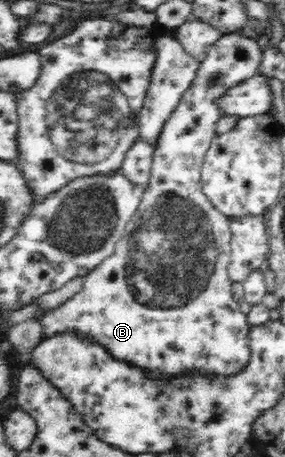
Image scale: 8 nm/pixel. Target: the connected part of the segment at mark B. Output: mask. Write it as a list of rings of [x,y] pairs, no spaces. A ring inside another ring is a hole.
[[[231,33],[222,35],[222,37],[209,47],[205,55],[205,59],[199,63],[199,67],[193,78],[193,83],[183,91],[179,105],[174,107],[173,113],[170,115],[167,122],[159,135],[159,141],[154,146],[154,159],[152,162],[151,179],[147,189],[140,193],[140,203],[138,210],[133,215],[128,225],[128,233],[126,236],[118,239],[113,253],[105,258],[91,273],[83,277],[83,287],[65,301],[61,306],[47,312],[39,319],[42,325],[42,335],[45,338],[55,337],[55,335],[65,335],[65,333],[74,333],[78,337],[82,337],[90,343],[96,343],[102,347],[107,354],[121,363],[127,363],[131,367],[140,369],[144,375],[151,377],[151,379],[160,379],[160,381],[167,381],[168,385],[173,383],[173,379],[177,377],[185,377],[187,375],[210,375],[210,377],[229,378],[237,373],[241,373],[249,365],[251,359],[251,346],[249,346],[249,333],[251,332],[251,325],[248,322],[247,316],[243,314],[239,305],[233,301],[233,294],[231,291],[232,281],[228,277],[228,265],[232,254],[231,246],[231,226],[230,218],[223,215],[218,209],[213,207],[213,204],[206,198],[206,195],[201,189],[200,173],[205,161],[205,152],[209,149],[213,138],[217,132],[217,121],[224,116],[223,108],[221,108],[221,100],[223,100],[230,90],[238,87],[241,83],[248,81],[251,77],[255,77],[259,73],[259,68],[262,63],[262,43],[249,39],[239,33]]]

